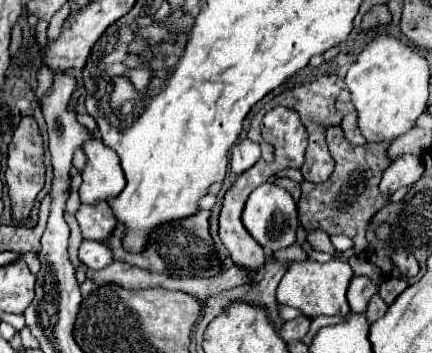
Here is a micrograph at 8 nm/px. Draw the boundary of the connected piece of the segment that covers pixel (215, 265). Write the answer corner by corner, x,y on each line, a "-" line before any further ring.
199,210
189,218
171,220
165,222
149,232
147,246
141,252
127,252
123,248
125,238
125,224
117,224
113,236
107,240
107,246
113,250
115,260
137,264
139,268
149,268
149,272
165,272
165,276
177,276
177,278
211,278
221,270
219,256
215,252
213,240
209,236
209,210

